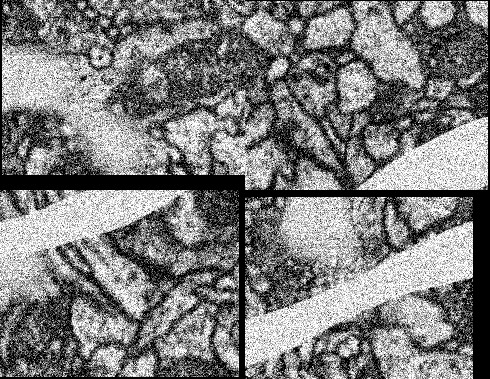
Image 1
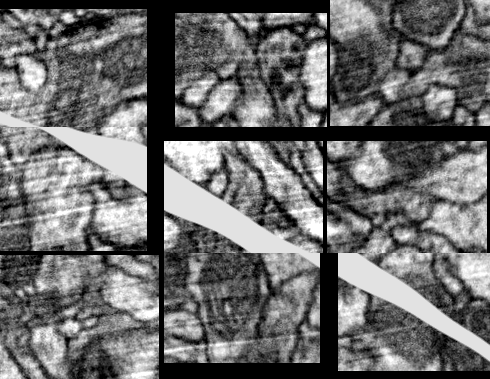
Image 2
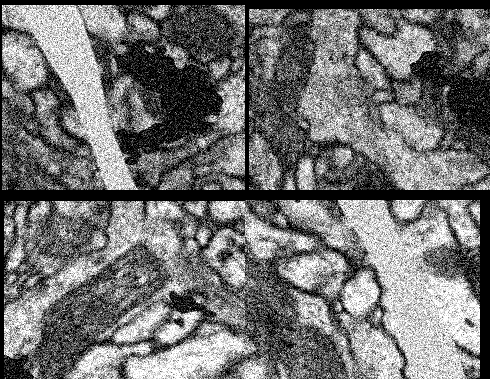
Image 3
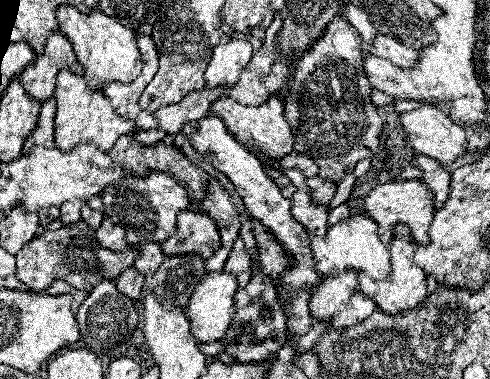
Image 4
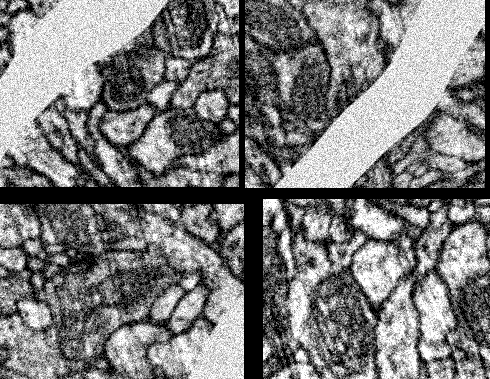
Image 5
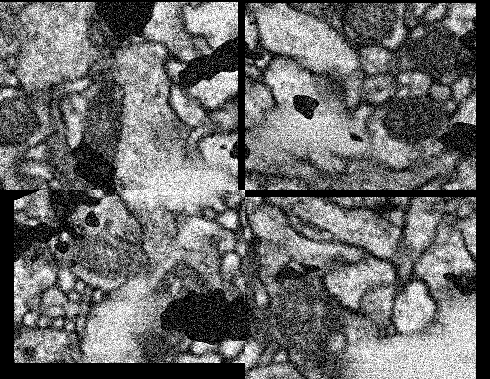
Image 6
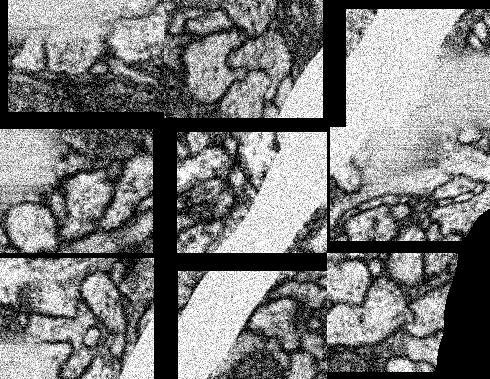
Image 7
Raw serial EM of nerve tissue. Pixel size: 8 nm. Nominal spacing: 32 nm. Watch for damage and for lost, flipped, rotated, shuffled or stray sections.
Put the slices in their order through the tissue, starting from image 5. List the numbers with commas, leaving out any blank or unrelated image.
5, 2, 4, 1, 6, 3, 7

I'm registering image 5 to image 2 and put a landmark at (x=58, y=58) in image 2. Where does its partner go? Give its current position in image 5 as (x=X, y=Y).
(x=57, y=297)

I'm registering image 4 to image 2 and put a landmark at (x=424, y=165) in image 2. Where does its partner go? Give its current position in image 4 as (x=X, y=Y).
(x=120, y=191)

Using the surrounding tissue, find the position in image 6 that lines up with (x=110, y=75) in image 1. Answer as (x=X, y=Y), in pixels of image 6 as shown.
(x=70, y=8)

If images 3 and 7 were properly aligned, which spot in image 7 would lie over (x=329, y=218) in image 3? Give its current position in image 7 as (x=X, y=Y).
(x=120, y=245)

